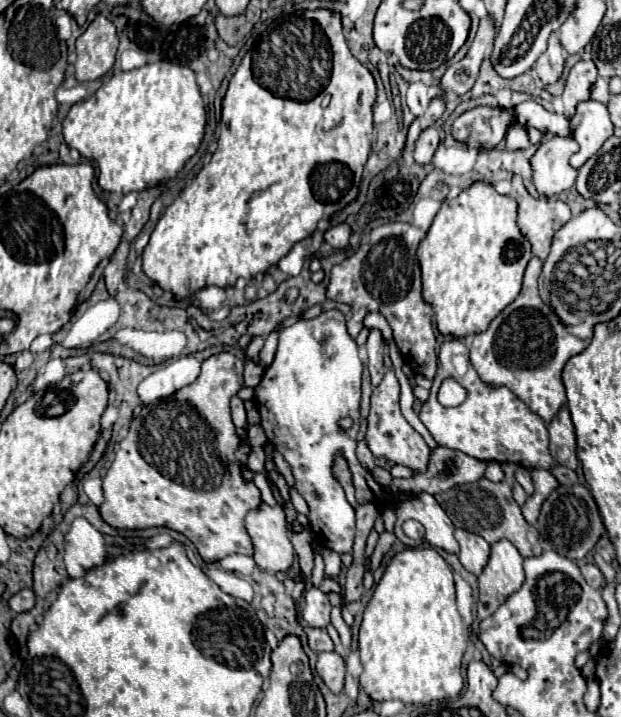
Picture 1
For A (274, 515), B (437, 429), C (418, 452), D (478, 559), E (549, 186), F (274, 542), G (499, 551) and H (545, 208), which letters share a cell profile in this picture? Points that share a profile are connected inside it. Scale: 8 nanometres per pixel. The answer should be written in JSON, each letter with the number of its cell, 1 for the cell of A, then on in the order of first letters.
{"A":1,"B":2,"C":3,"D":4,"E":5,"F":1,"G":6,"H":7}

